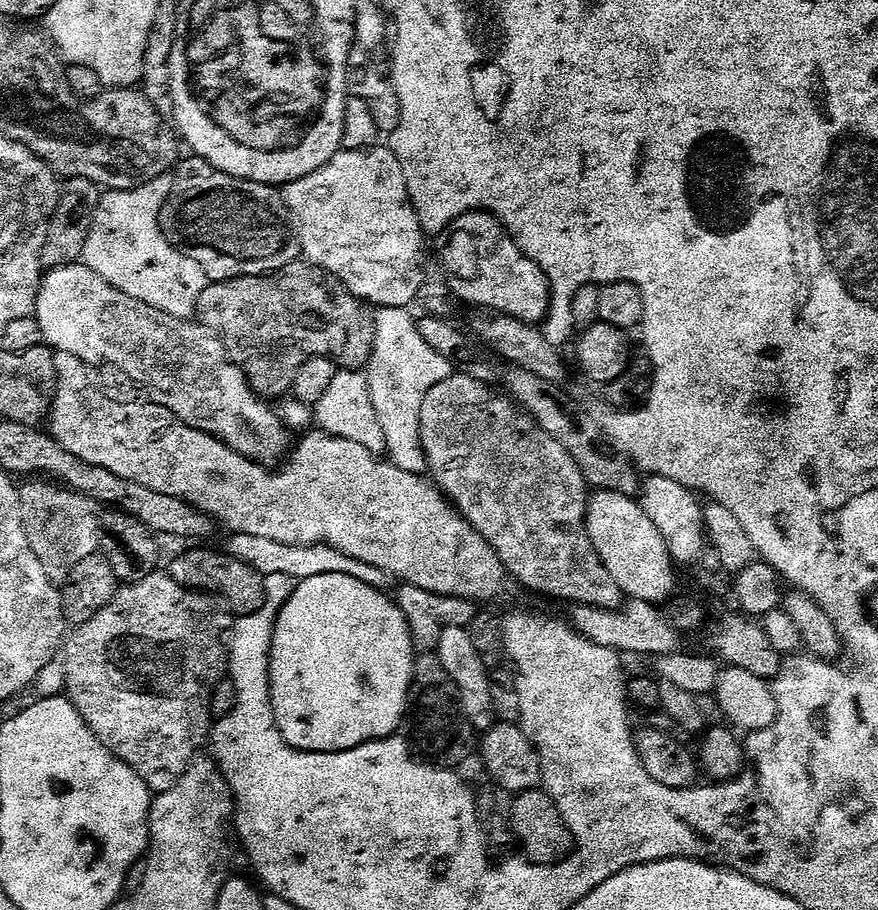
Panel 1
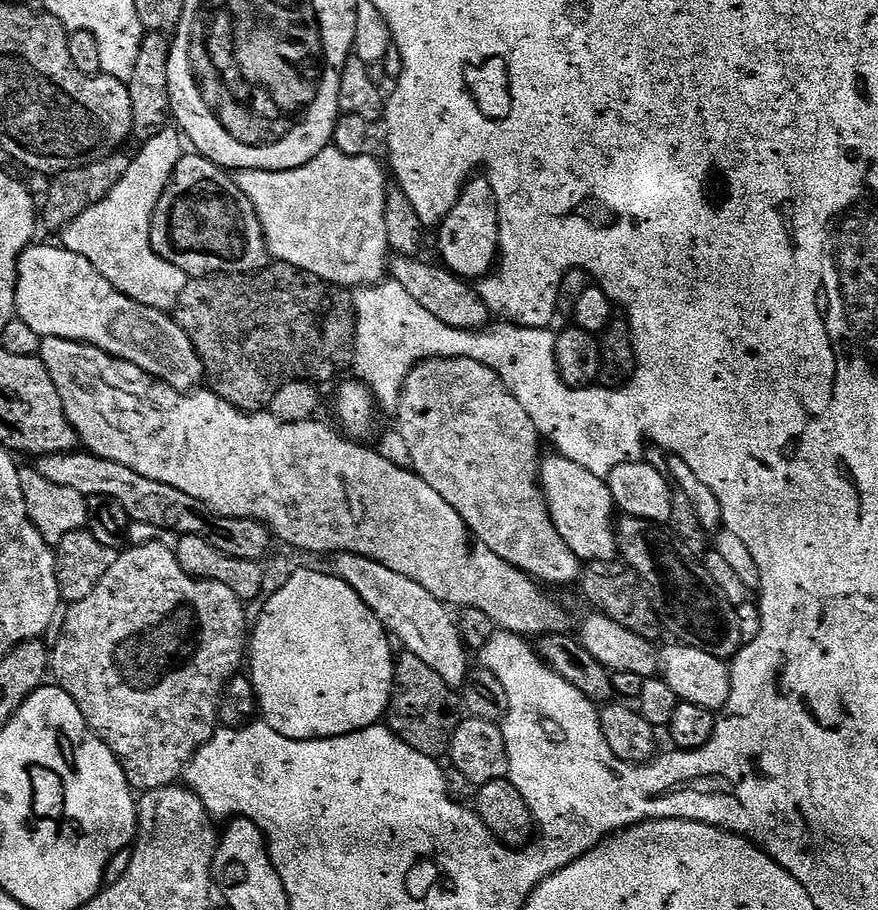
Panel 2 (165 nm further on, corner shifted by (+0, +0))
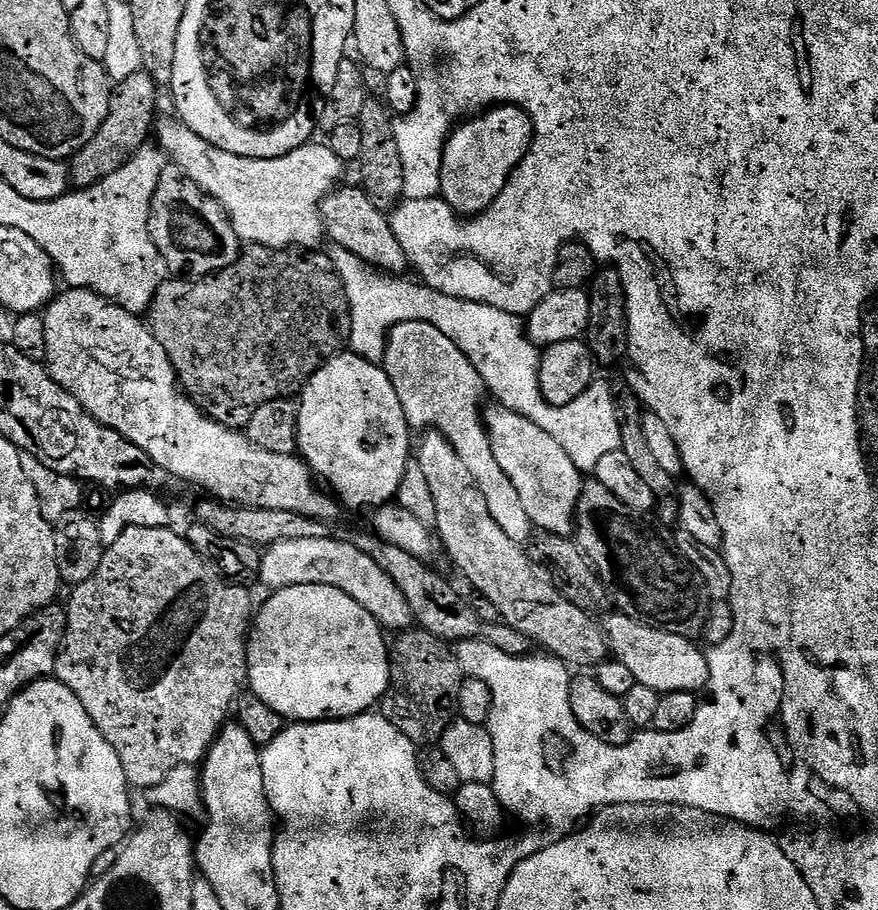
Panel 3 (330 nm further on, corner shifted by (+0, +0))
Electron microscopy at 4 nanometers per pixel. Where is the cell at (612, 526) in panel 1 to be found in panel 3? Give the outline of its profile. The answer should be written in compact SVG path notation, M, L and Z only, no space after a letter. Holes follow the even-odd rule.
M503 406L489 407L483 413L484 424L488 427L488 437L492 440L494 458L506 473L506 478L514 482L518 498L530 514L533 525L541 533L571 537L576 523L576 507L582 487L582 473L570 462L570 454L546 434L546 430L534 426L530 418Z

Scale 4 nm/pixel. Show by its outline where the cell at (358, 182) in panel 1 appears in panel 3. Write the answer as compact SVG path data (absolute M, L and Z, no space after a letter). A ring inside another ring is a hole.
M171 118L164 125L161 123L159 147L166 153L167 159L179 168L201 188L207 196L212 196L227 212L234 230L240 235L241 241L248 244L261 244L267 248L311 248L319 249L326 240L324 218L320 215L320 205L323 204L329 192L341 183L344 176L345 161L334 154L327 143L309 142L298 150L285 156L269 160L242 158L238 154L230 154L226 150L218 150L218 146L210 146L206 138L198 138L194 130L190 130L179 119Z

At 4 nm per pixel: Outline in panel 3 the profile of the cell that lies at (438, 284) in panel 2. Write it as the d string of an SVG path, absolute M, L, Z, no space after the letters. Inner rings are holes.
M337 187L329 192L323 204L320 205L320 215L324 218L324 229L331 243L346 251L357 260L364 260L369 266L385 273L400 274L406 268L404 251L398 238L394 238L391 219L375 202L364 193L363 187Z

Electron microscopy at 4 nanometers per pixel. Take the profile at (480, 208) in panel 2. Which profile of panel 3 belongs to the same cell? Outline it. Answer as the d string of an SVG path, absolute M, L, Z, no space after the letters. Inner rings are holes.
M515 104L493 106L465 119L449 135L448 143L444 146L442 170L440 171L440 196L442 199L458 215L465 218L479 216L481 212L485 212L488 207L499 200L502 190L508 185L508 179L512 177L514 170L522 162L522 158L526 158L532 145L532 133L531 118Z

